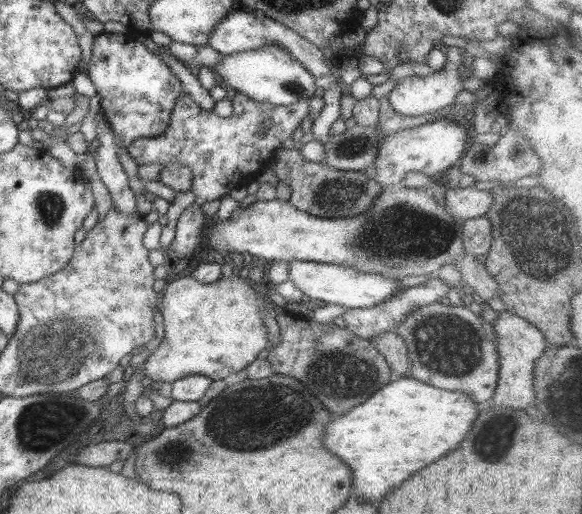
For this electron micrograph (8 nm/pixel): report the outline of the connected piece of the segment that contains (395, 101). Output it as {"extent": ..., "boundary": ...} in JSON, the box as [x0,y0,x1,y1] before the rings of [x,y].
{"extent":[386,61,463,117],"boundary":[[[446,61],[443,68],[439,72],[434,72],[434,74],[428,74],[427,76],[412,75],[398,79],[387,93],[386,99],[392,110],[400,116],[418,117],[454,104],[457,93],[462,90],[462,81],[463,79],[460,78],[456,67]]]}

